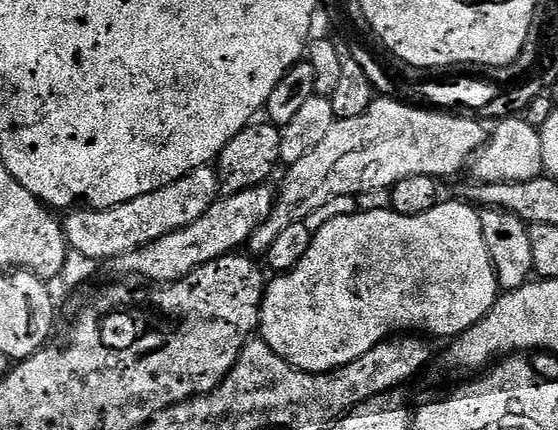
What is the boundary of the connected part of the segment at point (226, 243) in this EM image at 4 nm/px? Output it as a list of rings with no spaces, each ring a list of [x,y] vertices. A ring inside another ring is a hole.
[[[269,183],[258,184],[255,188],[240,190],[235,196],[222,196],[214,201],[212,207],[192,226],[184,226],[184,230],[176,230],[172,234],[164,234],[164,238],[156,238],[156,242],[140,246],[128,254],[113,261],[112,268],[123,272],[126,276],[143,276],[154,286],[171,284],[173,280],[182,280],[192,270],[204,266],[221,256],[228,256],[239,251],[241,246],[249,245],[250,235],[272,214],[276,199],[275,189]]]

